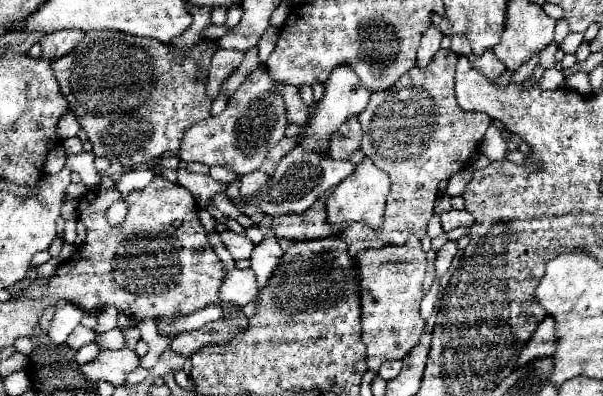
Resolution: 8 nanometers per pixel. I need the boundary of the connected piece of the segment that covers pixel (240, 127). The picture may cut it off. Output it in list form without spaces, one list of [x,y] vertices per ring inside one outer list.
[[[263,67],[253,71],[229,99],[227,109],[219,117],[209,117],[185,131],[181,143],[181,159],[197,161],[207,167],[221,165],[241,177],[245,173],[257,171],[269,149],[285,137],[287,127],[285,103],[279,95],[271,93],[271,87],[275,87],[275,81]]]

